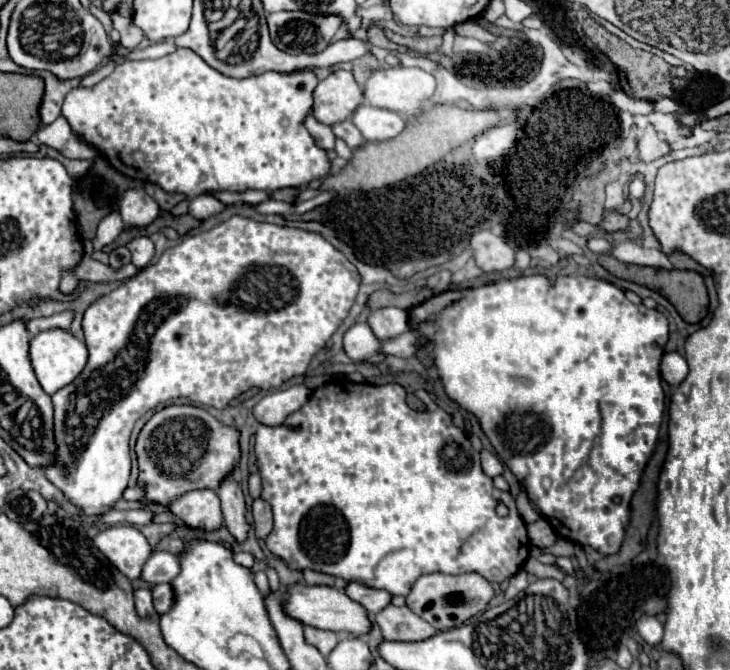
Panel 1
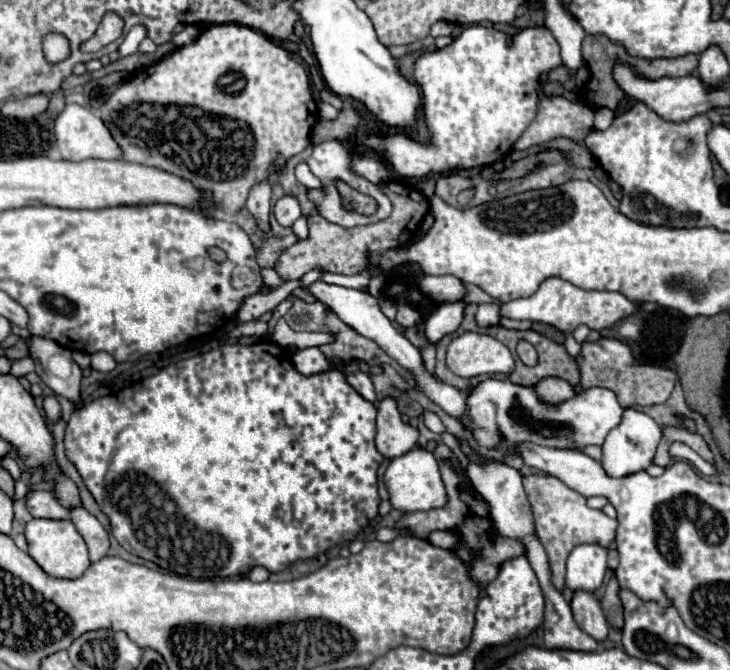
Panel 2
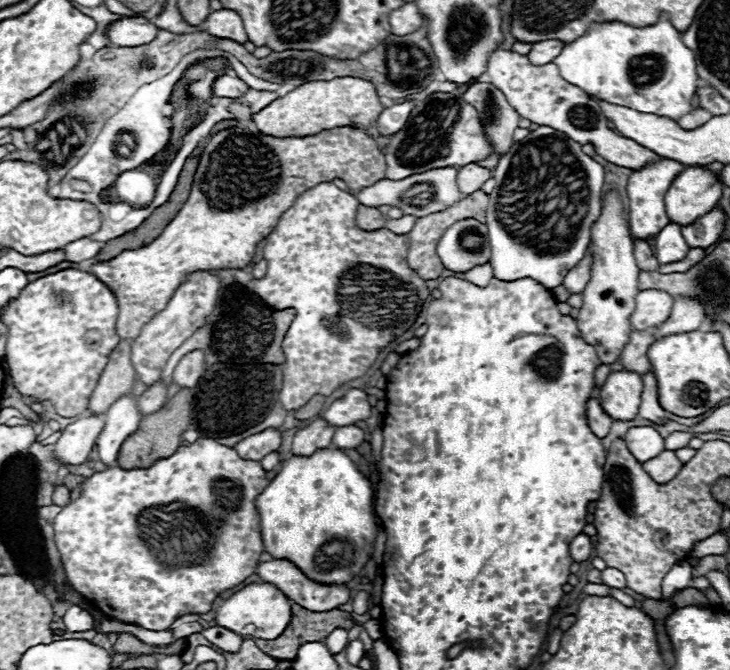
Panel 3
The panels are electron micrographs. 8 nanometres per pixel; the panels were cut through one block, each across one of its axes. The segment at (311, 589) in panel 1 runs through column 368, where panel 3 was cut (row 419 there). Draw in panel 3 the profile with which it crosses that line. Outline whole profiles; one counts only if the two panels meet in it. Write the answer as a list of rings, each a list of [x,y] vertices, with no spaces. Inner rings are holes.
[[[630,370],[610,372],[600,388],[600,404],[614,420],[634,420],[640,408],[642,376]]]

